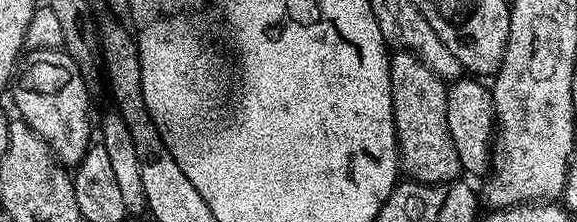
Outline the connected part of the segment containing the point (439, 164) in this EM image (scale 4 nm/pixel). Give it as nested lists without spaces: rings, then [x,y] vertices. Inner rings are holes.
[[[396,50],[391,53],[388,65],[390,66],[390,86],[392,87],[392,113],[394,114],[394,126],[396,127],[396,146],[400,149],[400,166],[403,175],[410,180],[417,180],[419,184],[444,184],[448,180],[455,180],[461,175],[462,169],[458,158],[458,153],[454,148],[454,141],[450,138],[450,129],[446,120],[446,104],[449,85],[441,80],[438,74],[434,74],[434,70],[430,70],[430,66],[426,66],[417,58],[413,52],[405,52]]]

